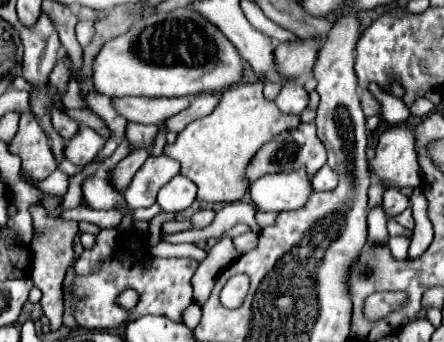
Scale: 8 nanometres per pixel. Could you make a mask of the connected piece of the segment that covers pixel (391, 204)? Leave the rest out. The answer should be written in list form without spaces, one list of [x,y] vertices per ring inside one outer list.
[[[384,192],[384,210],[388,216],[396,216],[408,208],[408,198],[402,192]]]

